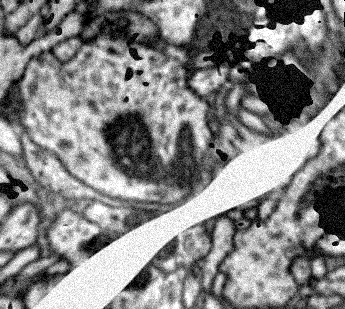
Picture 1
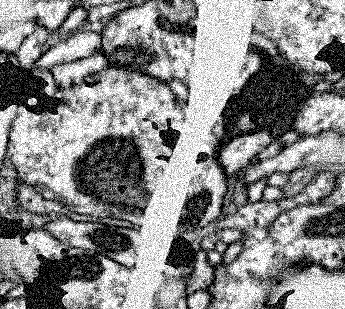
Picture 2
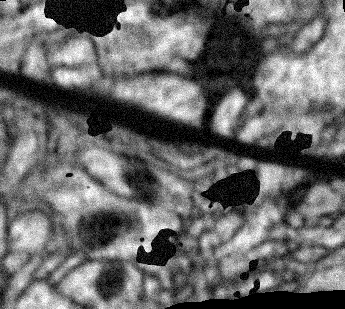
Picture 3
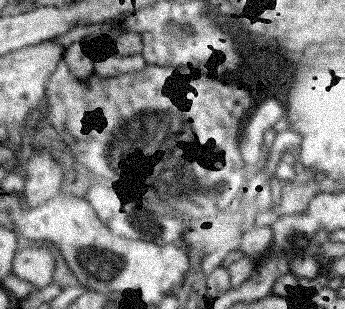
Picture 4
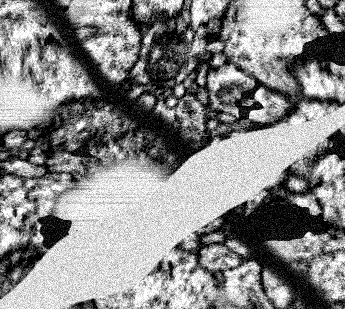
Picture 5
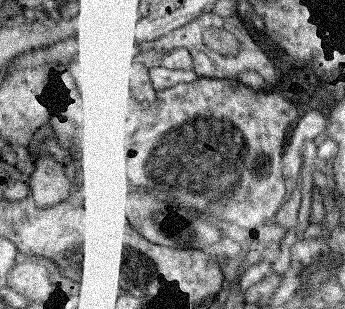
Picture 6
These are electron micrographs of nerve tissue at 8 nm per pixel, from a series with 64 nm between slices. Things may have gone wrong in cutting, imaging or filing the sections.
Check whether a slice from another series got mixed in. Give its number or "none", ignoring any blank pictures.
5

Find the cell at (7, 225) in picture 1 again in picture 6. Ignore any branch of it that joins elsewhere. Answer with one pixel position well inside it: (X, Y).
(29, 280)

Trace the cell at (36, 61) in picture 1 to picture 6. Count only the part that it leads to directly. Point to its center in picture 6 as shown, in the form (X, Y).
(225, 144)

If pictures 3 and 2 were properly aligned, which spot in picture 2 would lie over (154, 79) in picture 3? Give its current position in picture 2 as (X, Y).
(153, 86)

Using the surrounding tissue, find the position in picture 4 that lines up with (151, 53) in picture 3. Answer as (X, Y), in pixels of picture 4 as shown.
(194, 51)

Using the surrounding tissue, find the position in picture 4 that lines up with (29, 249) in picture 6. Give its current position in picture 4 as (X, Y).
(28, 239)

